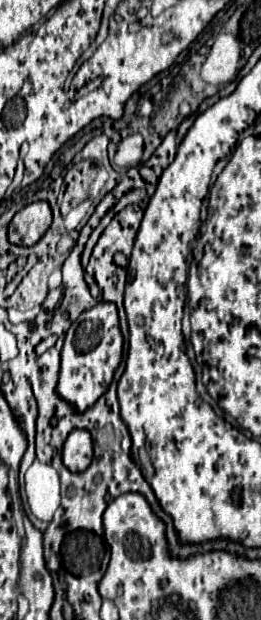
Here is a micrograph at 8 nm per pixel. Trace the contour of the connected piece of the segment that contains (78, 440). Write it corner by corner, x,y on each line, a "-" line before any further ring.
73,429
67,437
67,441
63,443
63,451
61,451
61,459
63,465
71,471
85,471
93,459
93,439
91,433
87,429

